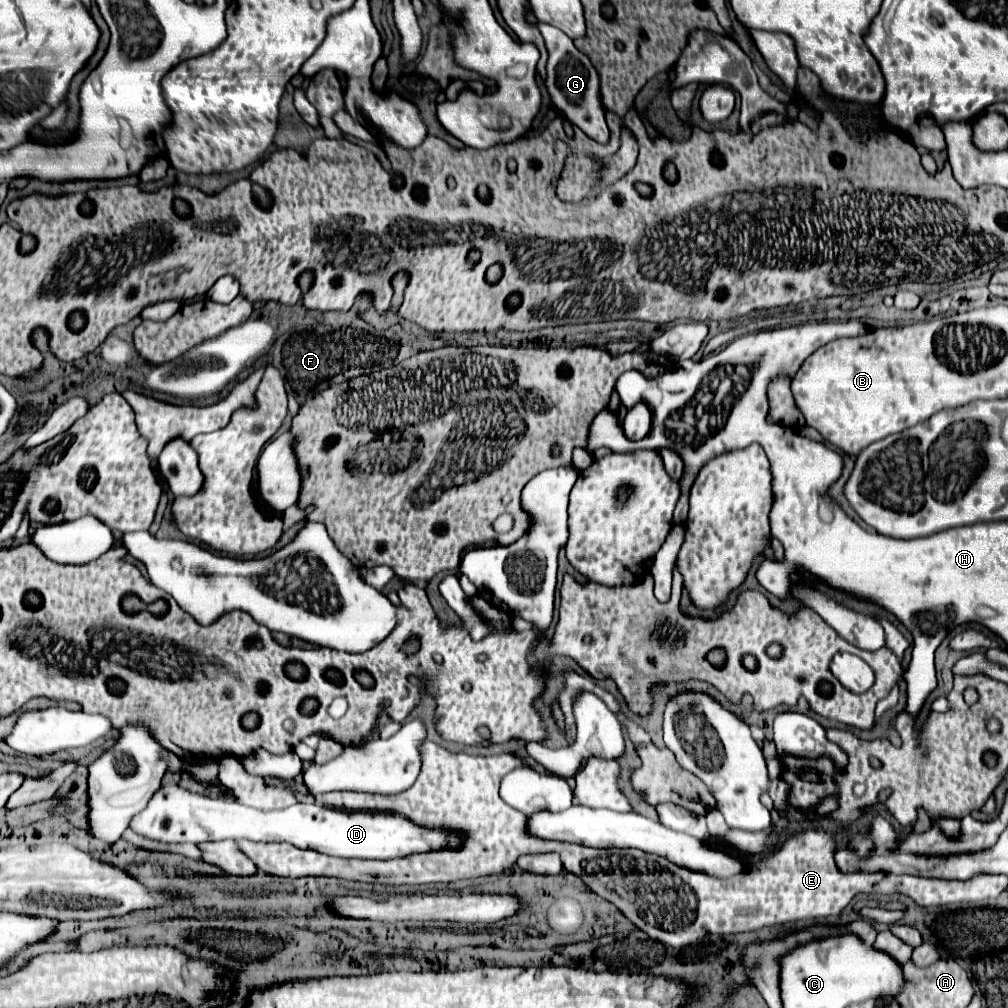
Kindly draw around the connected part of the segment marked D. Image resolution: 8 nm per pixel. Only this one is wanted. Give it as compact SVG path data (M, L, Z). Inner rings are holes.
M178 784L160 786L148 806L132 816L130 826L136 834L148 840L160 842L214 842L214 840L252 840L252 842L288 842L298 848L316 850L328 856L342 858L372 858L392 860L404 858L416 852L428 850L460 850L464 834L460 830L426 828L418 824L406 824L408 818L380 816L380 812L340 812L316 804L294 804L284 810L262 812L236 804L234 800L210 798L190 792ZM412 838L420 838L420 846L414 846Z

